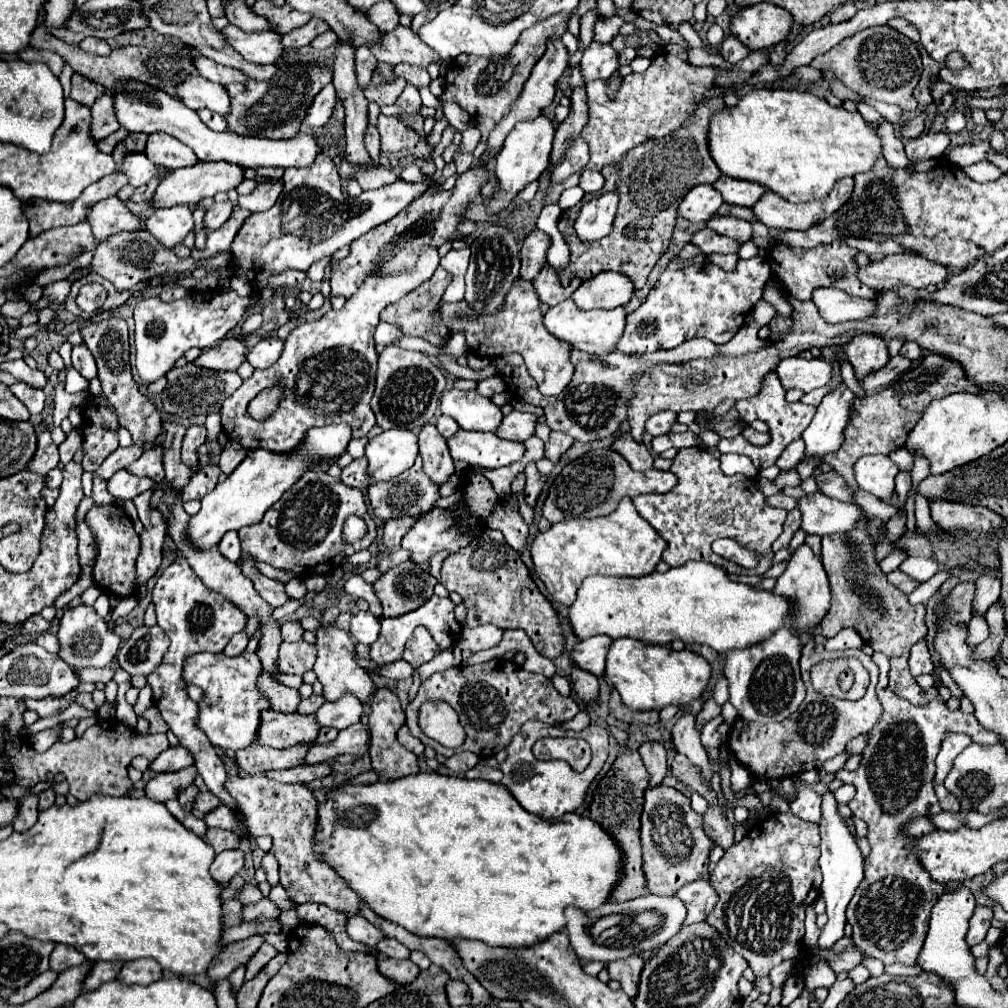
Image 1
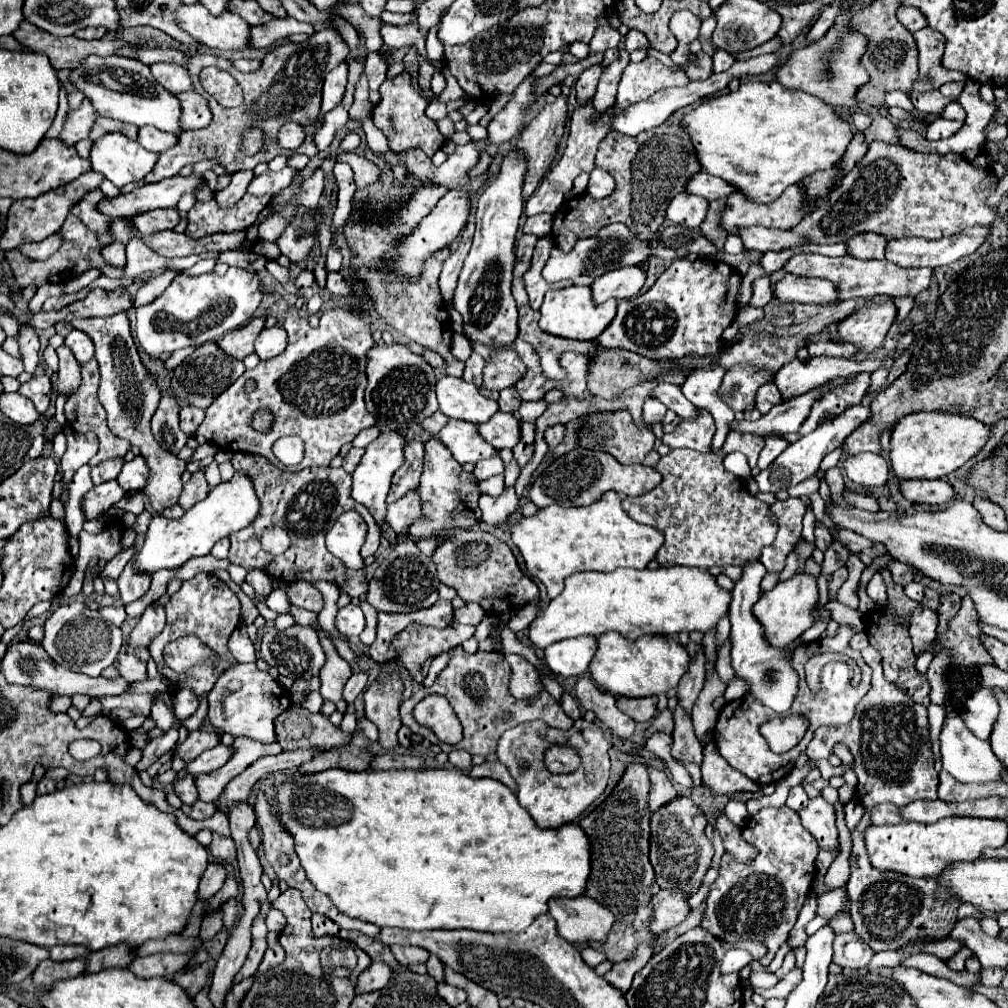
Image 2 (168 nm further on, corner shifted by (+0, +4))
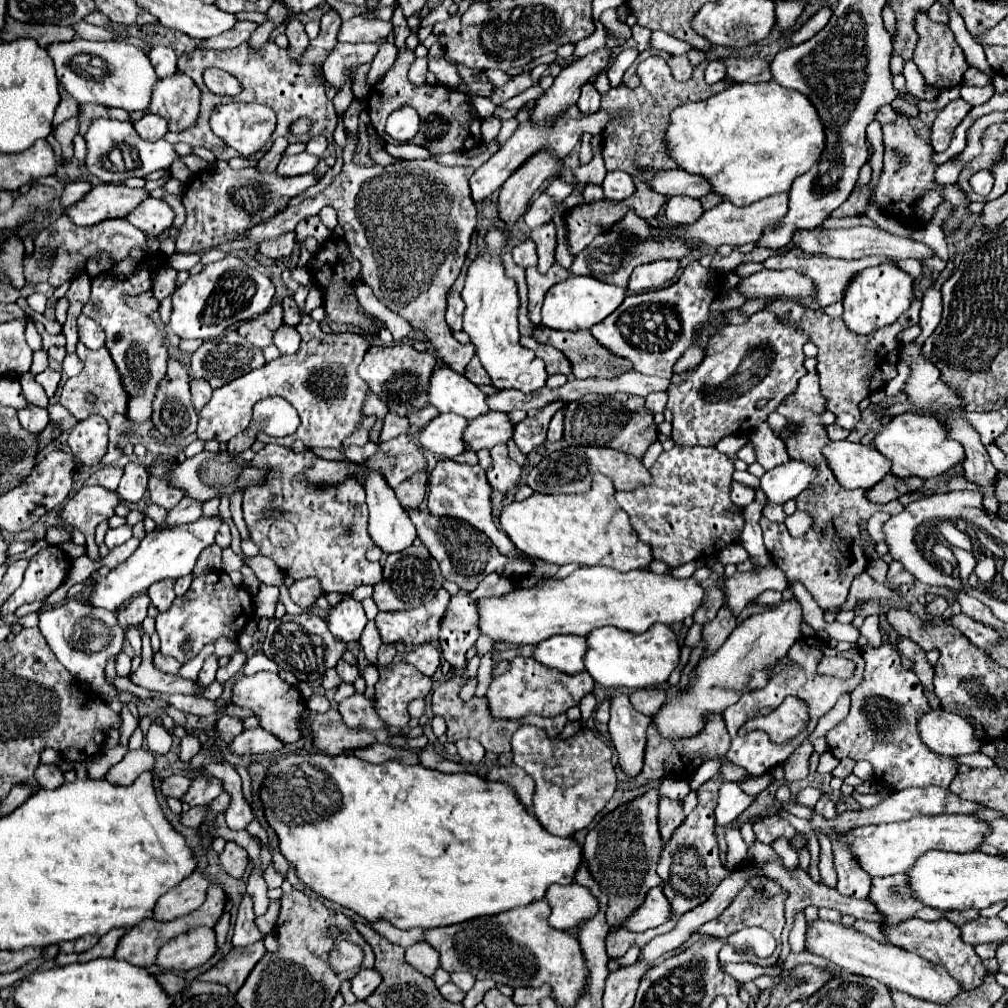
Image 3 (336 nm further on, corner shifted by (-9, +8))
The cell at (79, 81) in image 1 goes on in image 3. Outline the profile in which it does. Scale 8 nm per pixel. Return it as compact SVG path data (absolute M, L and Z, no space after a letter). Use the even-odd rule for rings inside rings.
M60 89L60 97L62 97L62 101L60 101L60 105L58 105L58 113L62 115L62 117L72 117L72 115L76 115L76 111L78 111L78 101L74 101L74 97L70 97L70 93L66 93L66 89Z

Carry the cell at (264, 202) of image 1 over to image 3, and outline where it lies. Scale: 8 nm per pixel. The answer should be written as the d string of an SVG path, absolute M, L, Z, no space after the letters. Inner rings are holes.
M300 153L300 155L292 155L292 157L282 157L282 161L278 163L276 173L282 177L298 177L298 175L306 175L310 173L318 163L316 155L308 155L308 153Z

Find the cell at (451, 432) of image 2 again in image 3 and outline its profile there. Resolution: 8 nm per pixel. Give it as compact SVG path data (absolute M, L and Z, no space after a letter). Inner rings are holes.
M454 413L438 415L420 433L420 447L436 453L440 457L454 459L454 457L470 451L466 441L462 441L462 431L466 431L466 425L468 425L468 421Z

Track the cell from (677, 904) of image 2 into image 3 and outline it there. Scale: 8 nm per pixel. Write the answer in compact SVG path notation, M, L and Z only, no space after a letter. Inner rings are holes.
M654 887L646 895L642 909L636 909L636 913L632 913L632 917L628 917L624 925L630 931L646 931L666 923L670 917L672 917L672 909L670 903L666 901L666 895L662 893L660 887Z

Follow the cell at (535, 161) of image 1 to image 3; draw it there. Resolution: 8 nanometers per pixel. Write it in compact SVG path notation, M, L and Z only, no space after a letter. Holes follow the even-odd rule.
M490 225L484 235L484 251L470 263L466 273L466 283L462 289L462 299L466 303L464 311L464 331L470 335L476 355L482 367L488 371L492 385L496 389L518 389L522 393L532 393L544 387L548 375L544 371L544 361L538 359L530 349L520 345L520 325L518 325L518 285L504 269L504 253L510 243L510 233L500 225Z

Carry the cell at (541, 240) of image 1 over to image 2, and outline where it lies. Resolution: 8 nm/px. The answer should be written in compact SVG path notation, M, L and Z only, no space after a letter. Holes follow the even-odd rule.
M523 235L515 247L515 267L513 267L513 275L515 277L523 277L525 269L529 269L529 261L531 261L531 255L533 255L533 249L535 249L535 243L537 243L537 237L535 235Z

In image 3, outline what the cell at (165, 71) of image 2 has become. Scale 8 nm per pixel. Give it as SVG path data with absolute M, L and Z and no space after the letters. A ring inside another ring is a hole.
M162 45L160 47L152 47L152 51L150 51L148 57L150 57L152 67L154 67L154 71L158 73L160 79L178 73L178 65L176 65L178 55L174 53L174 49L162 47Z

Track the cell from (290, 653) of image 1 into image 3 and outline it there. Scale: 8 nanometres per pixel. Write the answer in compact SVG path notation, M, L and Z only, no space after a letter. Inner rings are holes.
M304 613L304 615L284 615L282 619L272 619L262 649L264 655L272 659L280 669L294 673L300 681L312 683L322 679L326 669L336 667L336 661L344 655L346 645L328 631L324 619L312 613Z

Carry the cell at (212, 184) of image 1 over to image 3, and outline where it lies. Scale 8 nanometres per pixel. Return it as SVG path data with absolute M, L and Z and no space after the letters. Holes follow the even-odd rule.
M100 183L96 187L92 187L92 191L78 203L72 205L66 211L66 215L76 223L76 225L96 225L98 221L106 221L106 219L116 219L116 217L126 217L130 211L134 211L144 199L148 199L150 195L144 189L130 189L124 183Z

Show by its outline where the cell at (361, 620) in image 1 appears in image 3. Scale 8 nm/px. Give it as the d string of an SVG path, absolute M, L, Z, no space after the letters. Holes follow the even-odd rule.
M344 597L328 617L328 629L334 637L342 639L344 643L358 641L368 619L360 601L352 597Z

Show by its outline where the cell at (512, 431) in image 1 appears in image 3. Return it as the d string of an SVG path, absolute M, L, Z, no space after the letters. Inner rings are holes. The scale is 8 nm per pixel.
M490 411L468 423L464 431L464 439L472 451L480 451L480 449L492 449L494 445L510 441L512 431L514 431L514 423L510 421L508 413Z

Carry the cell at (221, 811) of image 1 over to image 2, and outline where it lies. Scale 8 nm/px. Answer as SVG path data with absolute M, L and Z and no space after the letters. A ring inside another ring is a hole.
M195 801L193 805L183 805L181 807L183 809L183 813L187 815L187 817L191 817L191 819L209 819L215 811L217 811L217 807L215 807L215 803L203 803L203 801Z

